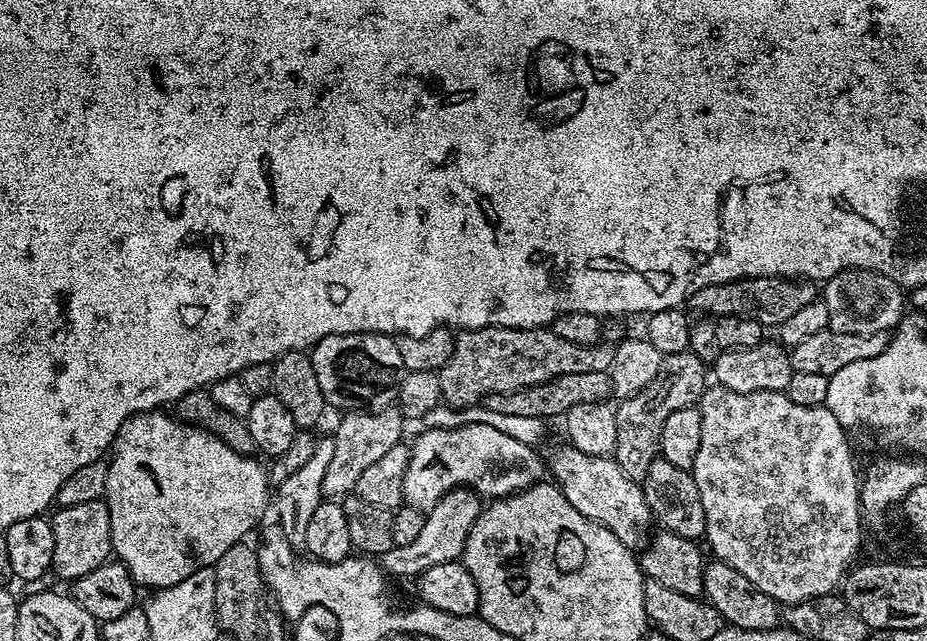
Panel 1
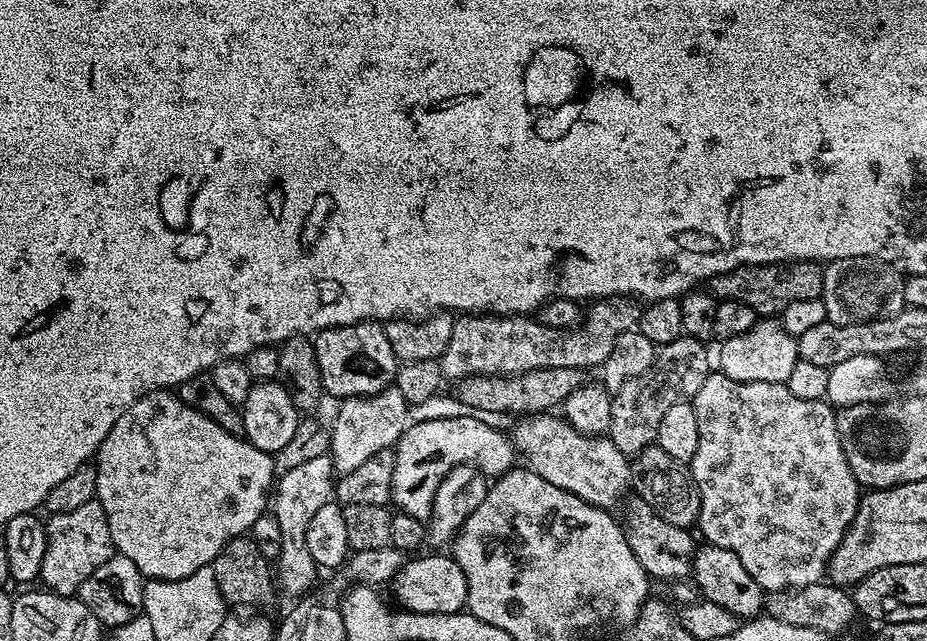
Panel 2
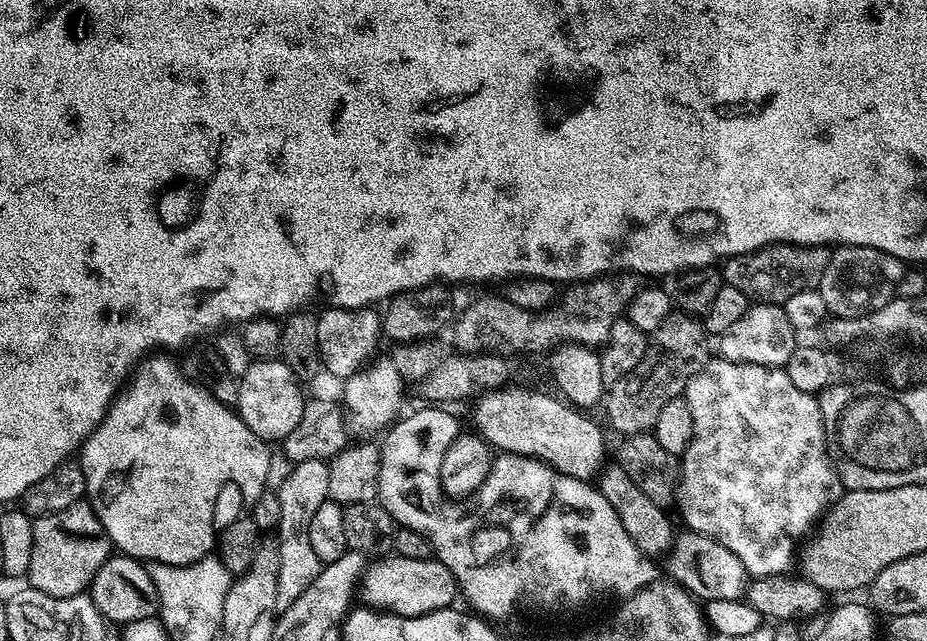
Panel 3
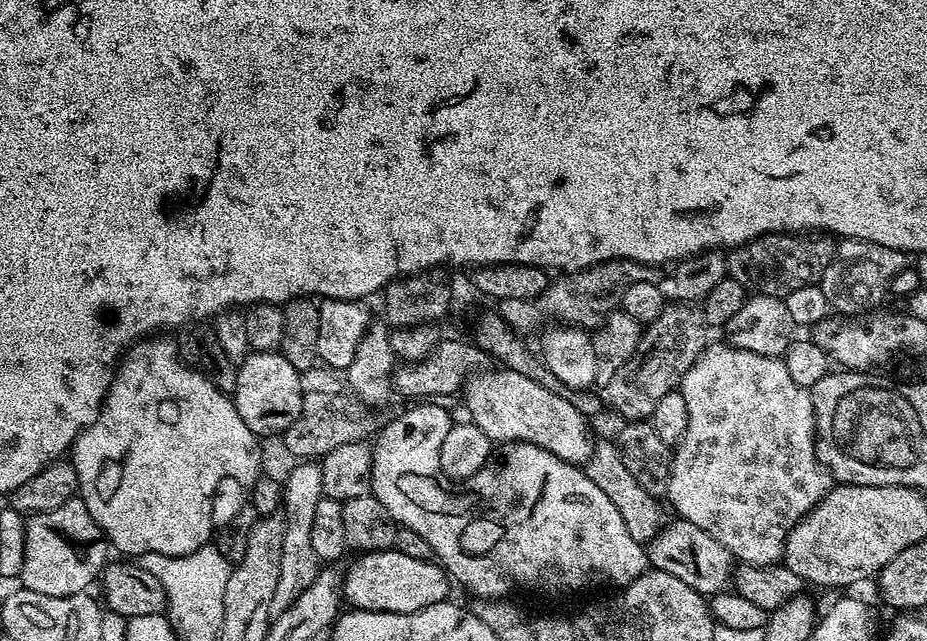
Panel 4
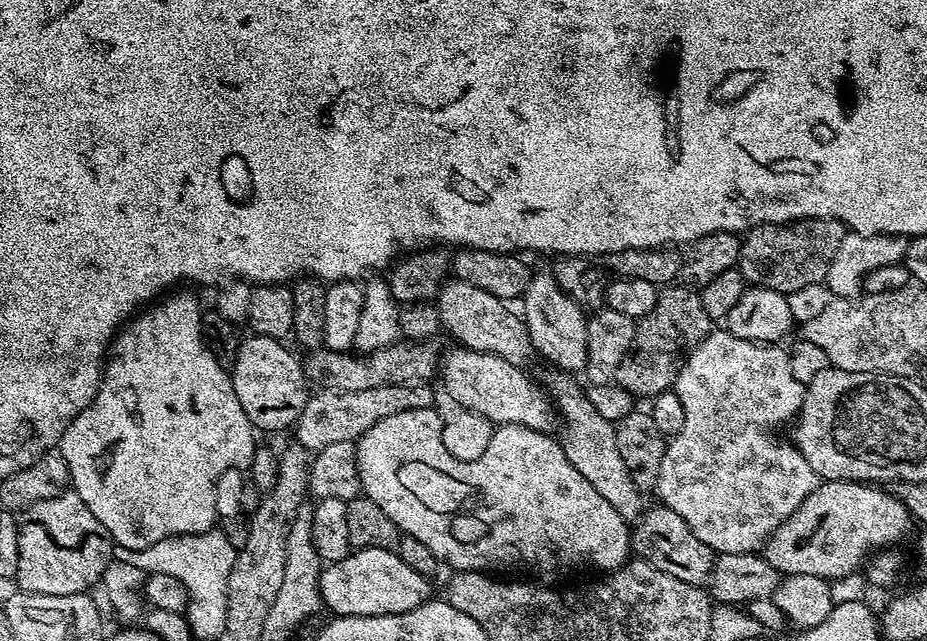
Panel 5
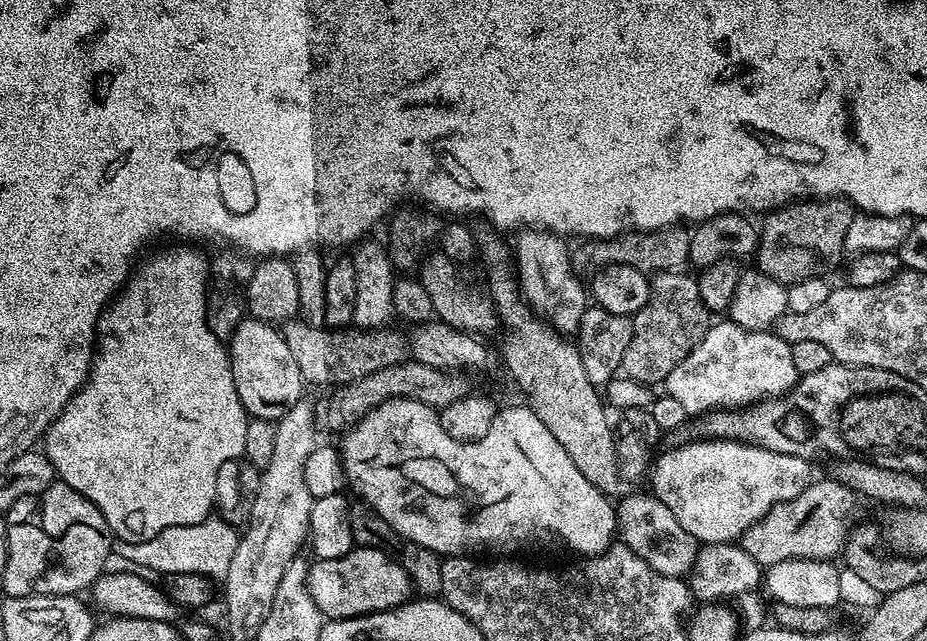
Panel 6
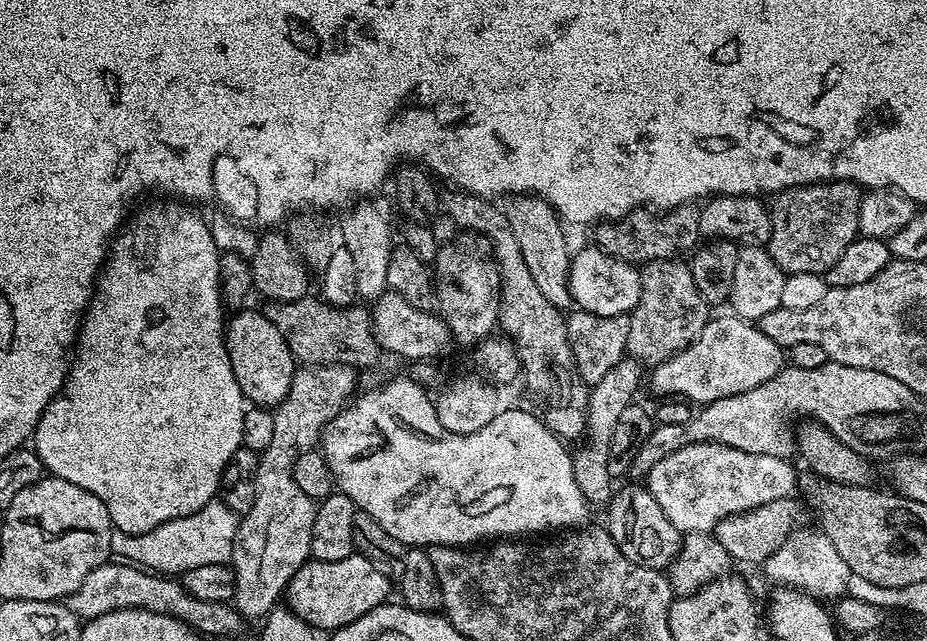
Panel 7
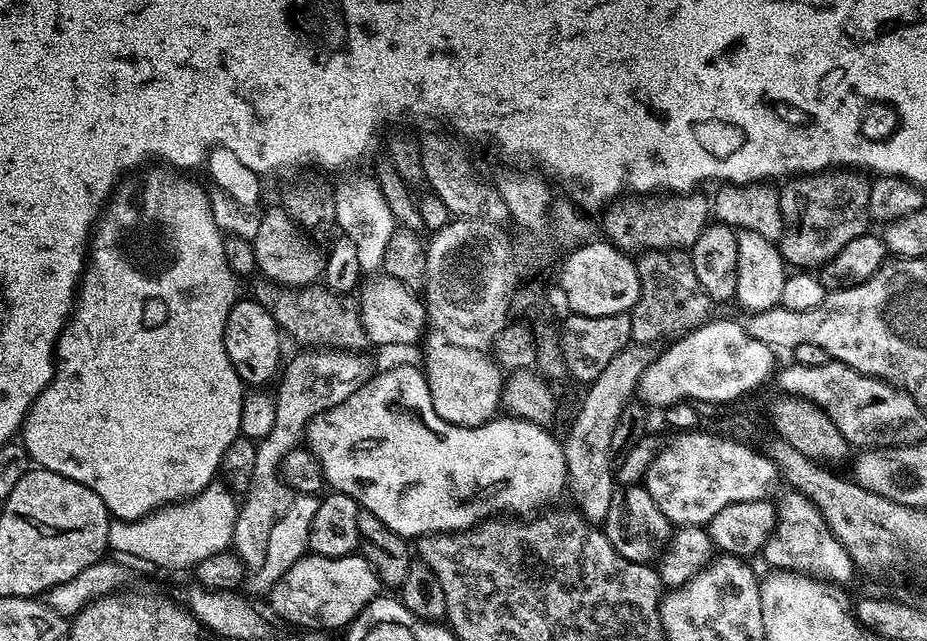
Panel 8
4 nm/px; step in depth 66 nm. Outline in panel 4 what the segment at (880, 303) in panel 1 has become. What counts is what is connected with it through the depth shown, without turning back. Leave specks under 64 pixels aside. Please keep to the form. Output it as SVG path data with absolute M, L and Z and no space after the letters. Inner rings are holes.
M841 239L836 245L836 257L820 279L822 294L826 294L826 302L833 313L842 312L843 317L858 318L862 312L876 308L889 295L892 280L909 267L910 260L905 253L878 246L869 240Z

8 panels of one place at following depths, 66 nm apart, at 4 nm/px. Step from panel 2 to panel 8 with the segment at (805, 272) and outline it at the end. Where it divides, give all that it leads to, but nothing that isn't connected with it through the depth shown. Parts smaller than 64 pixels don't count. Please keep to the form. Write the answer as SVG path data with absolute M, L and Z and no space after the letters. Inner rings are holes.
M836 166L831 170L823 170L810 172L807 174L796 174L787 181L788 184L785 188L779 189L780 206L782 216L784 218L784 233L780 236L778 241L778 247L780 249L780 255L784 257L785 261L793 269L796 270L816 270L821 266L828 263L828 259L834 254L838 254L838 250L842 250L842 246L846 246L846 242L854 242L854 238L865 235L869 231L868 224L870 225L870 213L868 207L870 206L870 190L872 189L869 177L864 177L865 173L860 170L853 170L848 166Z

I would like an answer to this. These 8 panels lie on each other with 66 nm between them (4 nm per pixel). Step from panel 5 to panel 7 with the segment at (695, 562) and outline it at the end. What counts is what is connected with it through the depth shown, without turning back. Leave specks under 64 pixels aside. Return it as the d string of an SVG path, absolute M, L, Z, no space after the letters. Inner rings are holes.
M628 482L625 488L617 487L606 505L606 511L606 531L618 550L622 550L626 558L630 558L630 562L638 562L647 568L667 569L678 554L682 534L676 529L674 522L666 518L662 507L648 493L647 487L636 482Z

